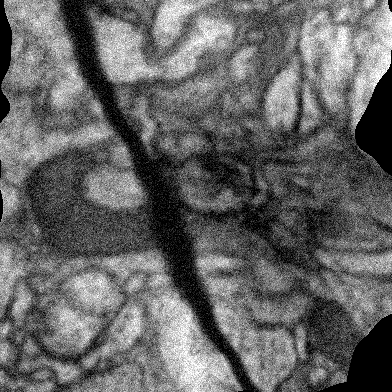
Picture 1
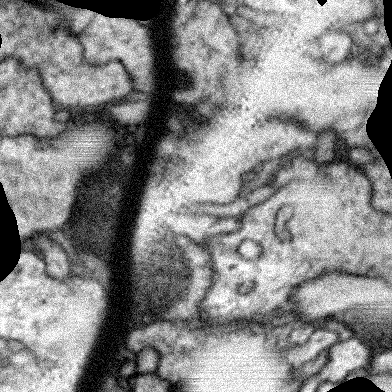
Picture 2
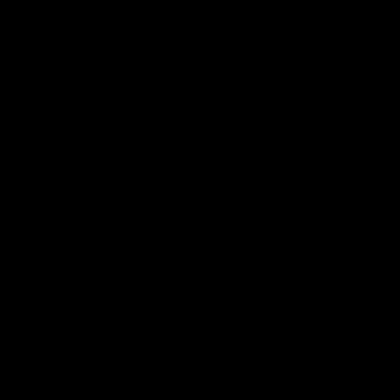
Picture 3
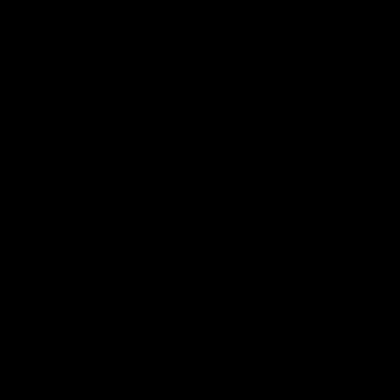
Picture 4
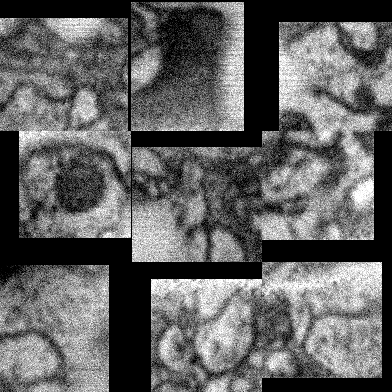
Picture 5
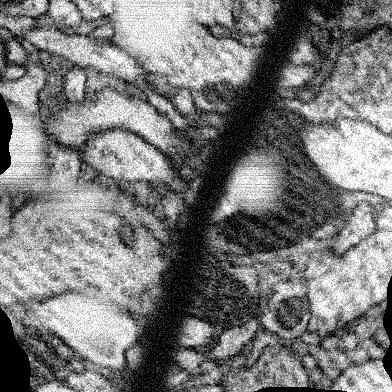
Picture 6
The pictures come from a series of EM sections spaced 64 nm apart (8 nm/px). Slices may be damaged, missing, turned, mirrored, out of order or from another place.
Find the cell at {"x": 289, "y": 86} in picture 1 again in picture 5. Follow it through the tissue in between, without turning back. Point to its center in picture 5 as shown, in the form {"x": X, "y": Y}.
{"x": 226, "y": 256}

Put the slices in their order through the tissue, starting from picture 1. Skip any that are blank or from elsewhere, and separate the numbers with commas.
1, 5, 6, 2

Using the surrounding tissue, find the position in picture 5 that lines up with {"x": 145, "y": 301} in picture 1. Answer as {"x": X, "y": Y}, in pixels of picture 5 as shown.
{"x": 164, "y": 325}

